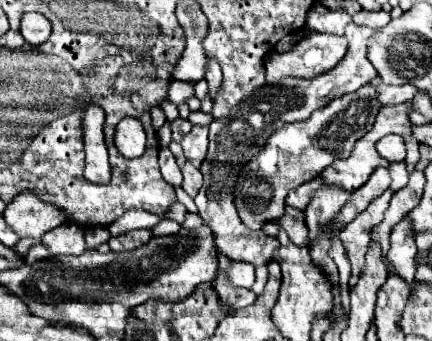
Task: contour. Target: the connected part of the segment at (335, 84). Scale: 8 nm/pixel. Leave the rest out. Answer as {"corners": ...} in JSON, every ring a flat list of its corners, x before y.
{"corners":[[350,23,346,27,344,37,348,39,348,53,344,59,330,71,314,77,314,79,292,79,284,77,278,83,266,83,260,89,256,89,248,99,240,101,228,117,214,119,210,123,210,147,208,155,200,167,204,175,202,189,194,197,194,203,198,207,198,215,208,223,216,235,216,247,218,253,228,257,230,261,244,261,252,263,254,267,266,265,272,259,272,251,278,247,276,237,266,235,264,231,252,231,244,227,240,221,236,207,234,207,234,185,238,181,238,175,242,167,252,159,254,155,254,137,246,135,258,135,258,151,264,147,268,135,272,135,278,127,292,123,292,121,304,121,308,119,316,109,328,105,332,99,344,97,346,93,354,93,366,83,370,83,376,77,376,69,366,59,366,41,370,37,370,29,356,27]]}

